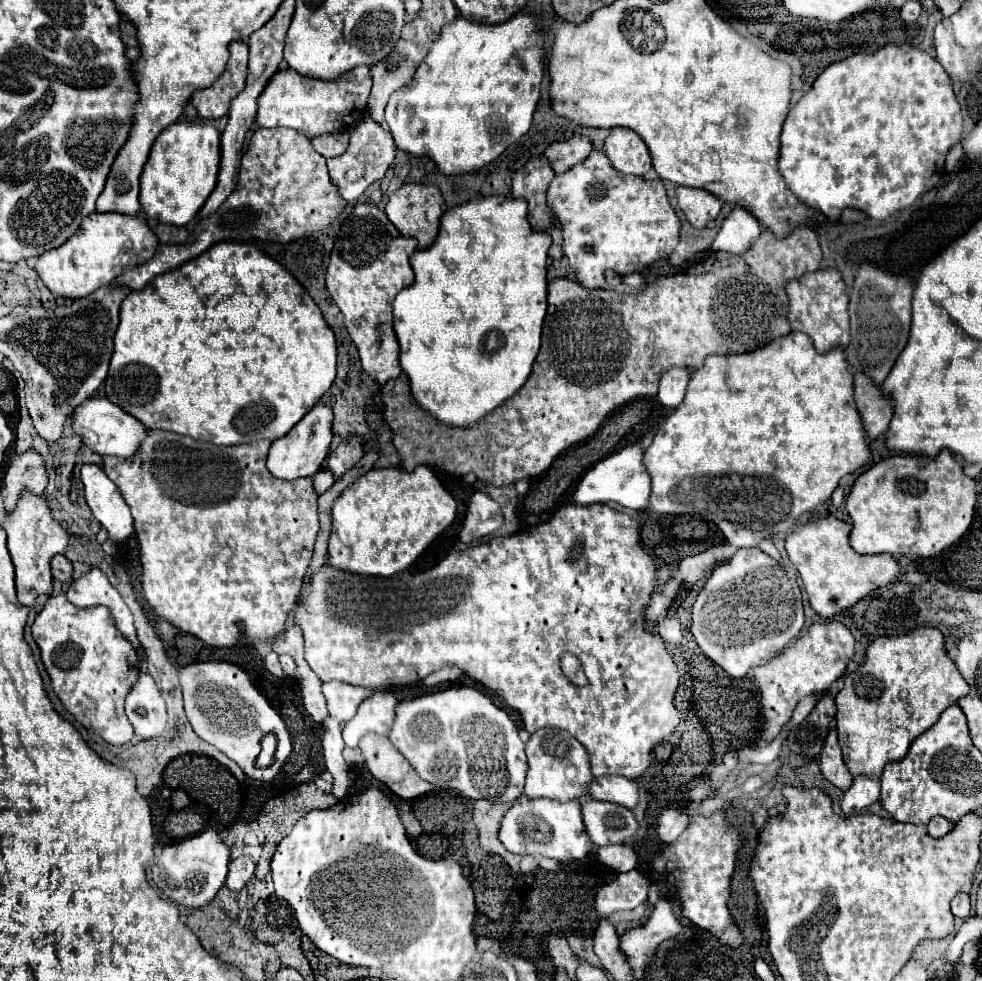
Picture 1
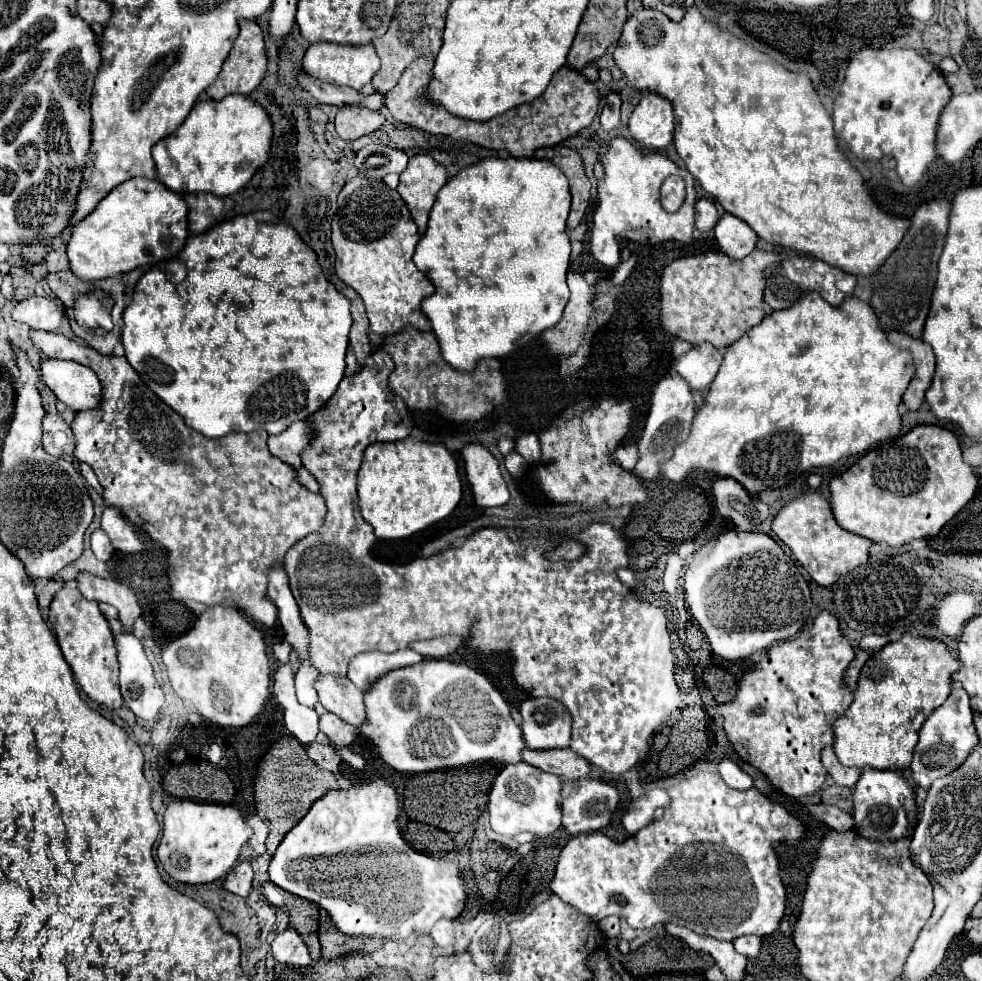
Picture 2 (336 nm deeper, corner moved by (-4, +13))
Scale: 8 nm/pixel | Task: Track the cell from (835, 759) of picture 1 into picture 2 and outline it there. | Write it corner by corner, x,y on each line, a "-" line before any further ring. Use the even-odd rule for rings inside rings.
826,747
822,751
822,765
828,771
828,775
834,779
834,783
838,783
842,787
854,787
856,781
860,779
860,773
862,773
856,767
844,767
838,761
838,757
836,757
836,753
834,753
832,747

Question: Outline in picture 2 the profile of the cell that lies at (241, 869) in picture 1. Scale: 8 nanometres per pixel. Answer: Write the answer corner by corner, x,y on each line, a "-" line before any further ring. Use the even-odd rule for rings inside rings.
240,861
226,877
224,877
224,889
230,893
236,893
240,897
248,897
252,887
252,867
248,861

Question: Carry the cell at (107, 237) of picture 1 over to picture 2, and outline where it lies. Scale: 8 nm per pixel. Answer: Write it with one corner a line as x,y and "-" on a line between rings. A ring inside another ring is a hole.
134,177
118,185
106,199
98,203
98,207
84,221
76,225
72,239
66,247
66,253
70,259
70,269
78,279
96,281
134,271
138,267
154,265
166,257
176,257
182,251
186,237
188,237
188,205
182,199
182,195
170,191
156,179

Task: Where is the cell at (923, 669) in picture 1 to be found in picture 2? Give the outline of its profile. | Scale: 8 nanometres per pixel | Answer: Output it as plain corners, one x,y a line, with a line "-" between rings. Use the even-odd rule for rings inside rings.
904,635
900,641
888,643
874,653
862,667
852,705
844,717
832,723
832,747
840,763
858,769
900,771
910,767
918,731
932,711
948,699
952,673
958,667
960,661
938,639

